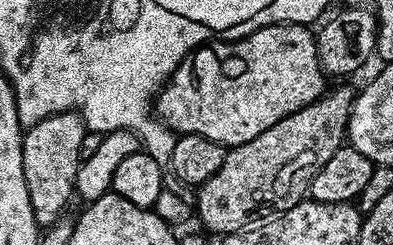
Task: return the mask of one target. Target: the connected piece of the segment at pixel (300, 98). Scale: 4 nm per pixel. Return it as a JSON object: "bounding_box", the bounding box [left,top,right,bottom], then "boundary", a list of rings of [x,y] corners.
{"bounding_box":[155,24,327,146],"boundary":[[[272,24],[242,40],[215,40],[195,49],[156,93],[155,112],[175,134],[199,134],[211,138],[211,142],[232,146],[259,138],[263,130],[271,130],[287,114],[295,114],[295,110],[318,100],[327,91],[325,81],[327,76],[317,57],[314,29],[303,24]]]}

